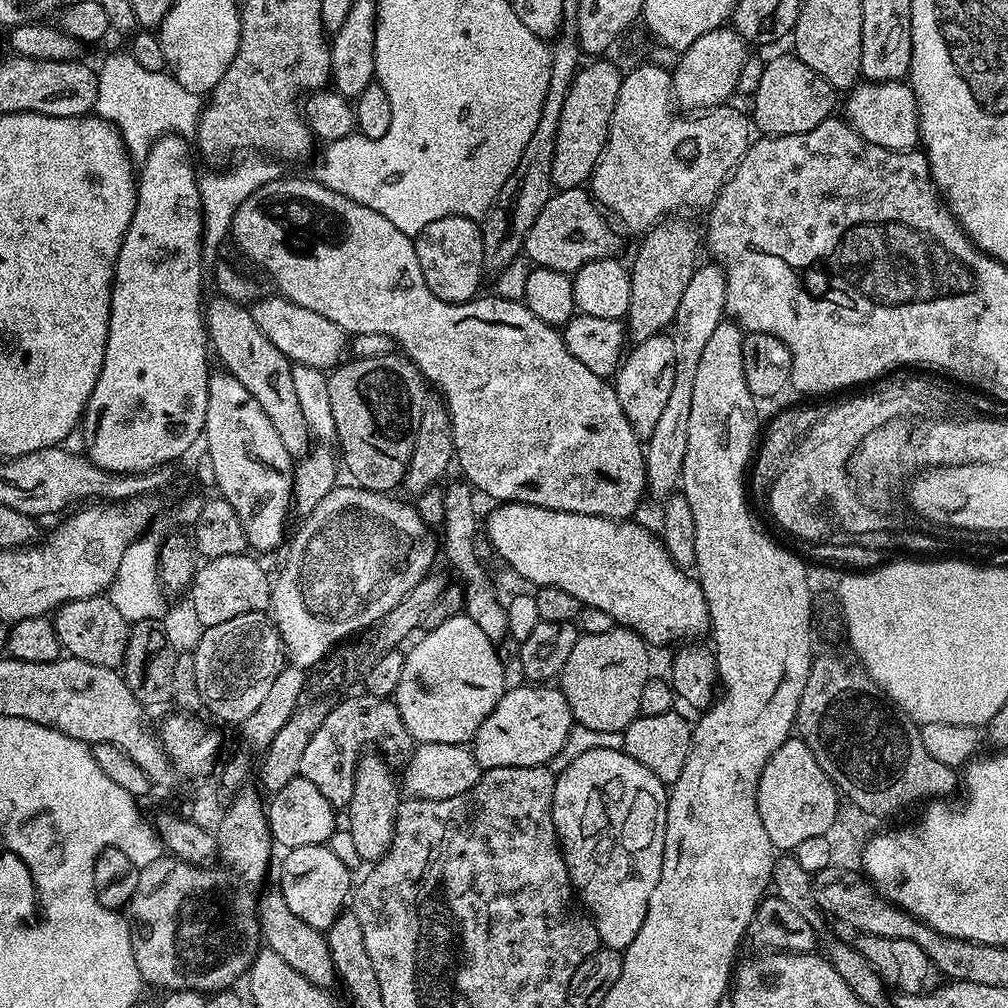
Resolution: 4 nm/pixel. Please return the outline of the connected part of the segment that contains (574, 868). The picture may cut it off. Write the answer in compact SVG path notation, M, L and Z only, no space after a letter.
M618 748L586 750L586 754L578 754L578 758L556 776L552 791L552 821L560 851L564 854L568 883L598 930L601 945L605 948L626 949L630 942L634 942L634 934L642 930L650 894L654 894L654 886L658 886L662 874L668 793L665 784L654 778L642 762L634 762L634 758Z

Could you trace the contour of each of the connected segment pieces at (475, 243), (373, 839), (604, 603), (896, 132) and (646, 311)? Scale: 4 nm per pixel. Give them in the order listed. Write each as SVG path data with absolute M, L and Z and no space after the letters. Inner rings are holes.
M465 216L438 218L415 236L418 266L422 266L422 278L435 296L451 304L465 304L481 291L480 275L486 272L483 237L481 225Z
M380 754L368 755L361 755L360 761L356 763L354 790L346 806L346 813L348 812L346 831L350 834L350 838L354 838L354 850L358 850L360 860L375 862L381 860L392 845L396 808L402 799L402 792L398 787L397 777L395 780L391 770L388 769L389 761Z
M501 503L488 516L486 535L493 553L499 555L524 580L536 588L557 588L574 594L585 608L606 610L610 618L621 628L631 628L649 645L672 644L678 640L700 638L710 628L708 607L700 581L695 575L680 568L664 549L659 535L626 520L608 520L604 516L574 514L562 510L539 508L533 504Z
M870 80L857 83L847 96L843 119L858 134L862 134L866 142L874 142L874 146L886 146L886 150L895 152L906 152L920 144L920 115L911 84L904 80Z
M665 218L656 224L652 228L649 228L647 232L643 233L642 239L644 240L640 244L640 249L636 252L636 257L630 260L630 271L632 277L630 278L630 310L626 317L626 336L633 345L641 344L646 342L646 338L651 336L661 335L675 321L676 315L678 314L678 302L682 302L682 293L686 290L686 285L690 282L690 278L694 275L698 267L698 259L696 255L699 254L700 248L702 252L702 236L696 233L696 228L688 220L676 220L680 218Z

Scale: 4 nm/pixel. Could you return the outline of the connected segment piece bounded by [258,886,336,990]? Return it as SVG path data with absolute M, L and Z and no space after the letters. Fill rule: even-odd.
M272 886L265 896L263 893L259 897L258 915L263 943L270 950L274 950L274 954L278 954L278 958L282 958L290 966L294 966L294 970L298 970L298 974L302 974L302 978L306 978L317 988L331 989L336 971L334 962L330 958L325 933L321 929L306 926L306 922L302 922L302 918L294 918L294 914L290 914L290 906L286 906L286 898L282 898L279 887L276 886Z

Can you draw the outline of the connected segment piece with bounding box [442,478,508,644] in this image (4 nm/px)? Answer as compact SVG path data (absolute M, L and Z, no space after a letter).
M457 478L449 488L445 487L443 493L444 522L442 531L444 531L444 544L442 540L442 556L448 559L447 567L453 573L456 571L464 580L464 584L462 583L464 614L471 621L478 623L492 643L501 643L500 640L508 636L507 607L502 600L501 602L498 600L493 584L486 578L486 574L481 568L483 565L480 559L474 554L474 540L478 535L478 529L476 529L477 493L471 484L460 478Z

